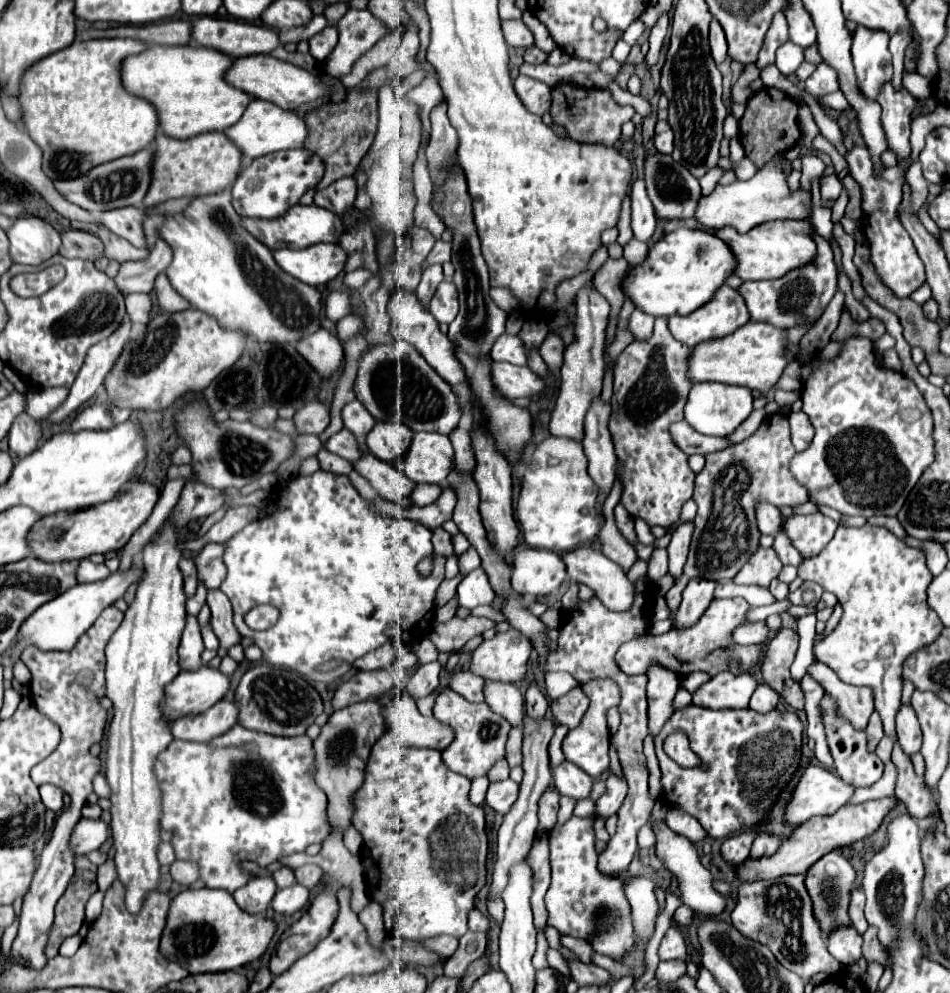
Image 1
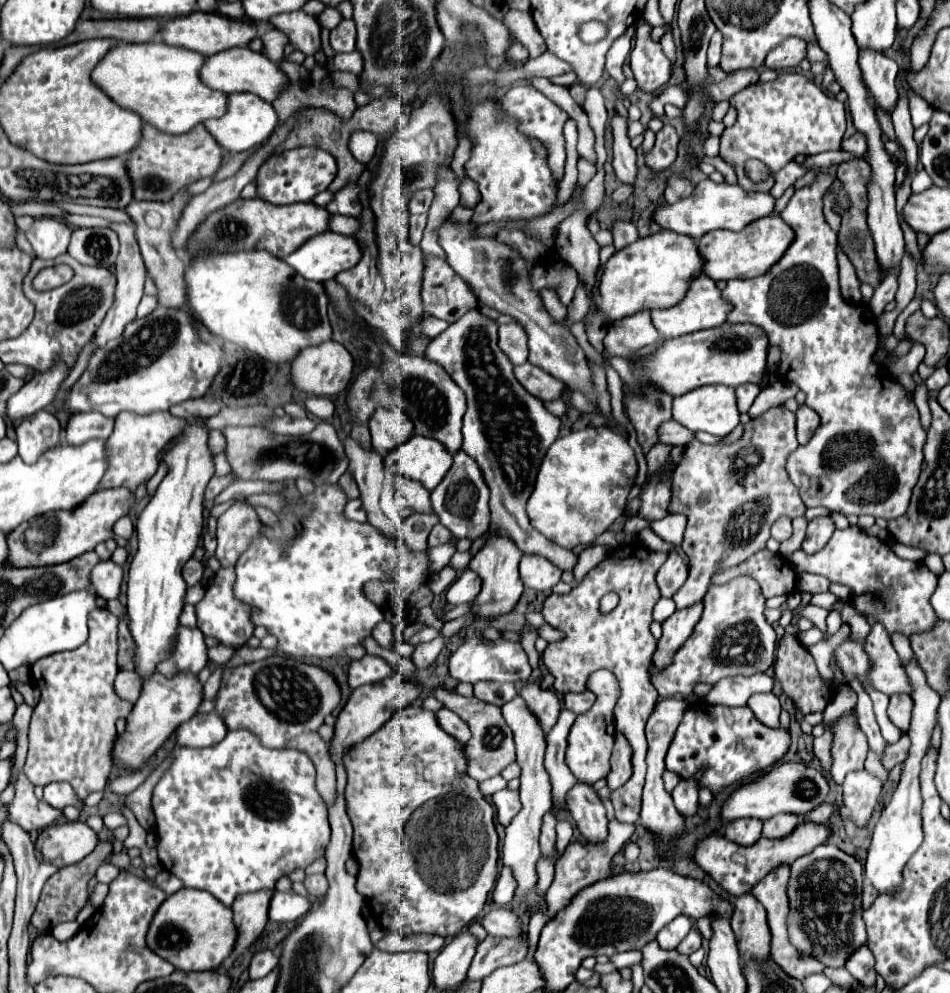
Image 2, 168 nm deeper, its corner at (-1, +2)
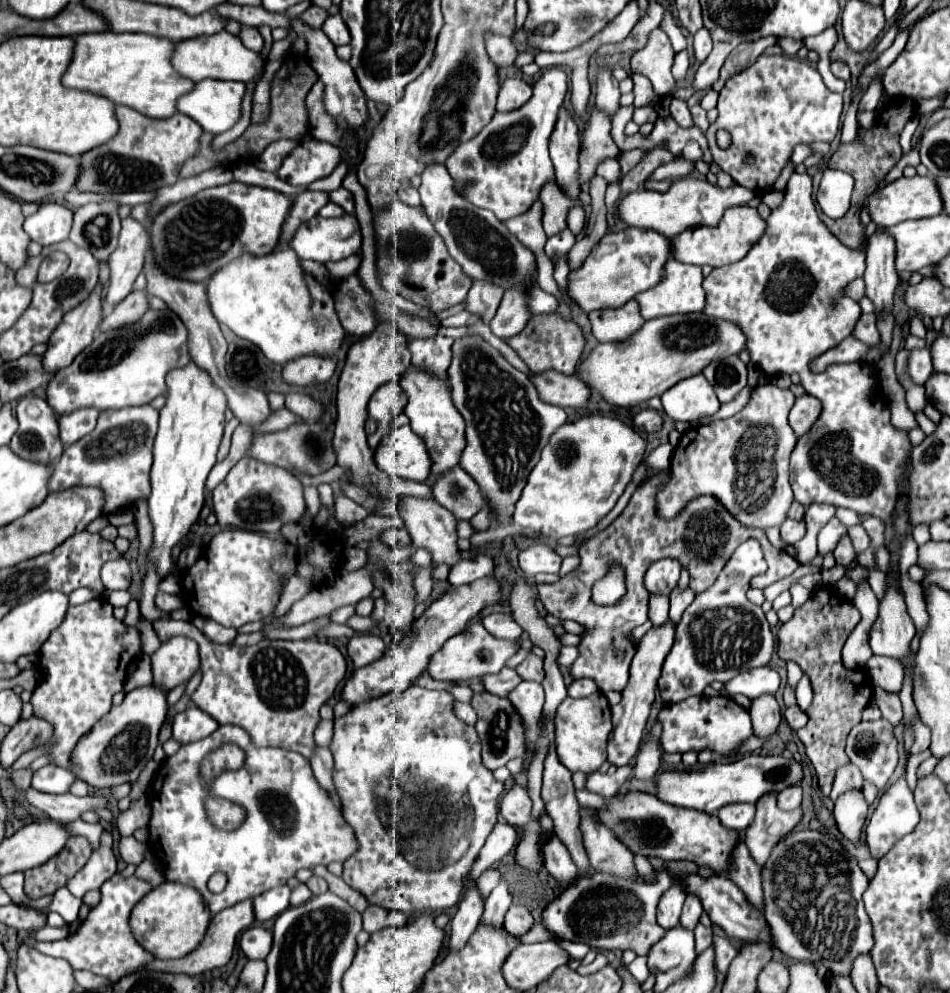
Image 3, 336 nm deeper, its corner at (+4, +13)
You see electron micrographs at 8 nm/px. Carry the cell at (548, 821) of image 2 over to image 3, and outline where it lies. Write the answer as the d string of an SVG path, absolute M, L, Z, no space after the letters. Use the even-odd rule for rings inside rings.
M553 835L551 841L547 841L543 845L543 859L545 859L545 869L549 871L551 877L555 877L559 883L565 883L565 885L571 885L575 883L581 873L579 869L575 867L575 863L571 861L565 845Z

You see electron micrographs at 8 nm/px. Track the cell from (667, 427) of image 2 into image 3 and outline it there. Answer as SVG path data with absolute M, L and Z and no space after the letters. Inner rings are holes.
M641 409L635 417L633 417L633 425L639 429L639 431L659 431L661 425L663 425L663 419L659 417L659 413L655 409Z

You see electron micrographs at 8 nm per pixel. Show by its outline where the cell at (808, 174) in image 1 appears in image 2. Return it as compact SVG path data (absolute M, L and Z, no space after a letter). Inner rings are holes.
M818 178L812 186L804 186L804 188L798 188L794 192L794 196L790 198L788 206L782 210L782 218L784 222L788 222L794 232L796 232L796 240L792 242L792 246L786 250L786 254L782 256L782 260L778 264L774 264L764 276L758 276L758 278L750 278L750 280L728 280L726 288L722 290L722 296L734 304L734 310L730 312L728 316L728 322L750 322L750 324L756 324L760 328L766 330L768 334L768 340L770 340L770 346L780 346L782 348L782 360L780 360L780 374L782 378L788 378L790 382L798 384L798 388L806 394L806 406L810 406L812 410L816 410L816 414L820 416L820 426L816 430L816 434L810 438L808 444L804 446L798 446L796 452L792 452L788 456L788 476L790 480L796 484L804 504L810 508L810 506L824 506L828 510L836 510L844 516L848 514L854 514L854 516L862 516L862 514L870 514L874 518L882 516L886 520L892 520L892 518L898 518L906 512L908 508L908 502L910 502L910 494L912 494L912 488L916 486L916 480L920 476L920 468L922 468L922 462L924 462L924 440L926 440L926 430L920 422L920 412L914 404L914 398L910 396L910 392L896 380L892 378L884 366L876 364L872 360L872 354L874 350L878 348L878 328L876 328L876 316L872 314L872 310L866 306L866 304L848 304L842 294L840 294L840 286L838 286L838 262L836 262L836 234L832 232L832 228L826 224L824 220L824 214L822 214L822 196L824 192L828 190L828 186L832 184L832 178Z

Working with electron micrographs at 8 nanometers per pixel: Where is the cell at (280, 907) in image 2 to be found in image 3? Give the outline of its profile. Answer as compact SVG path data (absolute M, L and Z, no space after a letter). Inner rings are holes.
M287 885L275 887L267 893L261 893L259 897L253 897L253 909L255 909L255 919L257 921L269 921L283 913L289 907L289 895L291 889Z

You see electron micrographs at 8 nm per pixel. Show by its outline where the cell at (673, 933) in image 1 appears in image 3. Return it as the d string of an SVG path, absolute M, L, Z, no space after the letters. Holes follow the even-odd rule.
M675 879L671 883L671 887L667 889L667 893L663 893L663 897L659 899L657 905L657 923L663 929L673 929L679 925L679 915L681 915L681 907L685 901L685 885L681 879Z

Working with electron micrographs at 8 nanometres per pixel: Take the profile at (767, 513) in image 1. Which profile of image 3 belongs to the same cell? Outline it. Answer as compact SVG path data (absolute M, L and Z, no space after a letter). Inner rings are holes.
M787 519L783 525L781 525L781 537L785 543L793 545L797 541L803 539L805 535L805 521L793 521L793 519Z

